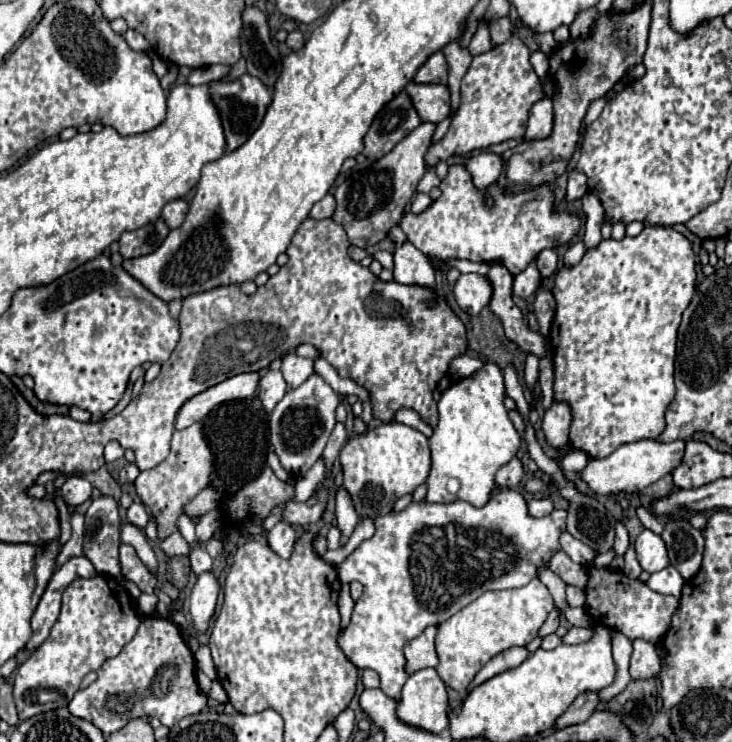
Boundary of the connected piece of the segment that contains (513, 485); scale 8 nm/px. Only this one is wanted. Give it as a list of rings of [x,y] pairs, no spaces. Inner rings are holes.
[[[513,457],[507,465],[503,465],[499,471],[497,471],[497,477],[495,477],[495,483],[499,487],[507,487],[507,489],[517,489],[519,483],[521,483],[521,477],[523,477],[523,465],[517,457]]]

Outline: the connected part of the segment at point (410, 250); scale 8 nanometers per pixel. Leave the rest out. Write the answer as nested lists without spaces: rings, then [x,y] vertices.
[[[405,243],[403,247],[395,249],[393,277],[397,283],[405,283],[405,285],[415,283],[415,285],[425,285],[425,287],[435,287],[435,271],[431,263],[411,243]]]

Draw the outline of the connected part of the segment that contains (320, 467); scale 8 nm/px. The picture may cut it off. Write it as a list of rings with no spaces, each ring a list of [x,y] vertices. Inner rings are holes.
[[[321,457],[321,459],[313,465],[313,469],[309,469],[309,473],[297,477],[295,495],[293,495],[291,501],[307,501],[309,495],[313,493],[313,489],[315,489],[317,485],[321,485],[323,477],[325,477],[325,459]]]

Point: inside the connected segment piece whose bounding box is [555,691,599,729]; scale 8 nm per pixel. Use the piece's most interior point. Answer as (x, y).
(586, 703)

